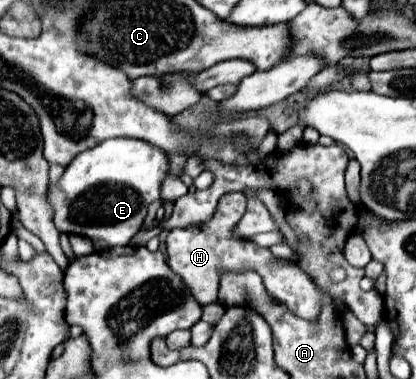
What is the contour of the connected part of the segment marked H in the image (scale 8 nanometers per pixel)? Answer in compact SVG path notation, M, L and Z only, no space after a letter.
M229 192L219 200L217 212L209 222L201 226L191 226L185 230L181 228L171 230L167 236L167 256L169 256L171 270L177 276L181 276L185 286L191 290L193 298L199 300L203 306L217 302L219 270L237 270L237 272L257 270L263 278L265 288L273 298L277 298L279 302L283 300L287 310L291 310L295 316L309 322L317 322L321 306L331 304L331 298L323 294L311 282L311 278L305 272L301 272L297 266L293 266L287 260L277 260L277 256L269 252L269 248L259 248L251 242L243 242L233 236L233 228L244 215L246 206L247 198L243 192Z

